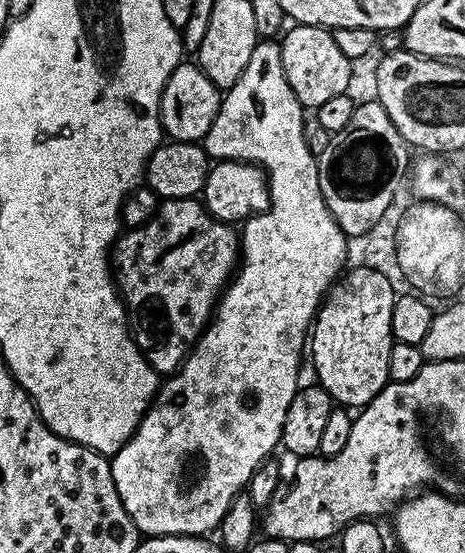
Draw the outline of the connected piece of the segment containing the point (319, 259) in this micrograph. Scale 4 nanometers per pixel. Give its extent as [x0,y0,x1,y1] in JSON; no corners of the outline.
[110,40,348,536]

